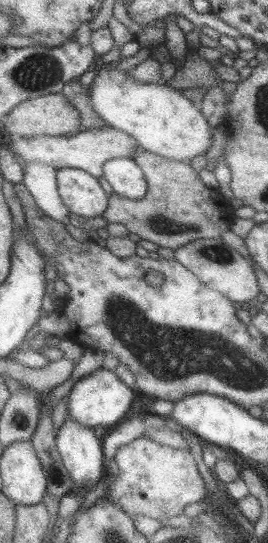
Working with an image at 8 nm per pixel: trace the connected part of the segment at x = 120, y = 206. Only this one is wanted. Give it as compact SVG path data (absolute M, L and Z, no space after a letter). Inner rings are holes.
M144 150L133 161L147 182L146 194L139 199L109 194L106 210L101 215L107 224L125 226L128 233L138 235L141 240L172 251L198 238L219 238L230 229L234 219L230 216L229 202L217 189L202 184L190 161L175 161Z

